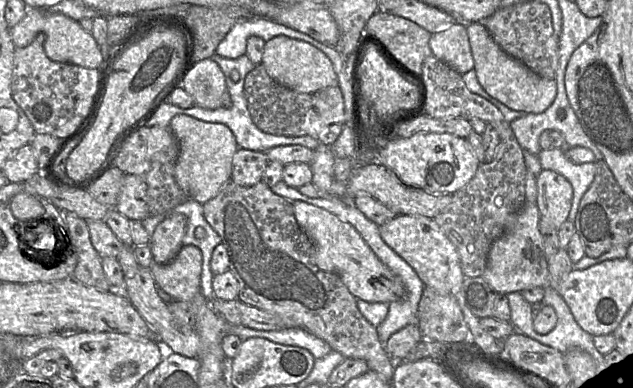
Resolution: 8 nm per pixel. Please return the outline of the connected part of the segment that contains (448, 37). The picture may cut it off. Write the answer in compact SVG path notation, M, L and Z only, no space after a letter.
M456 22L444 31L431 34L429 47L434 57L459 74L474 69L467 26L463 24Z

